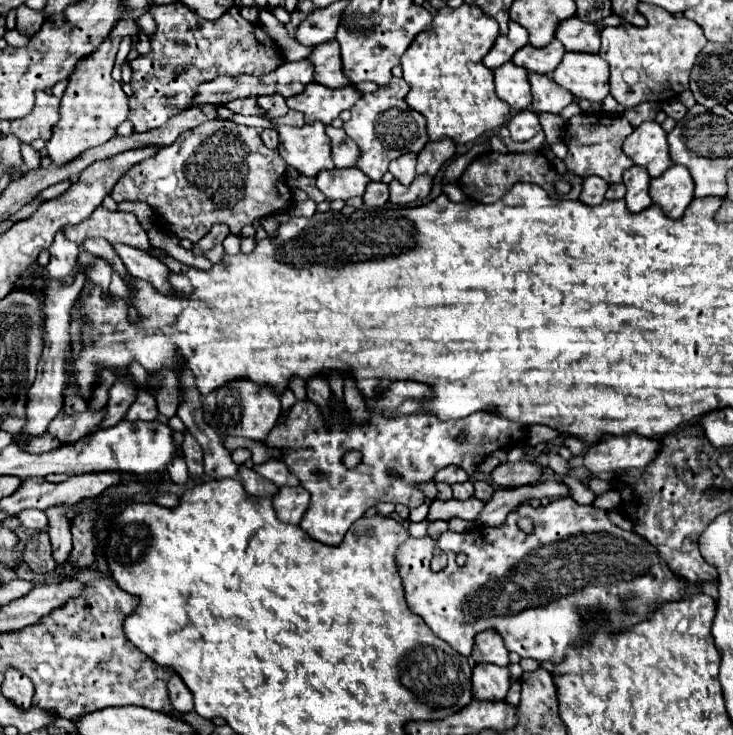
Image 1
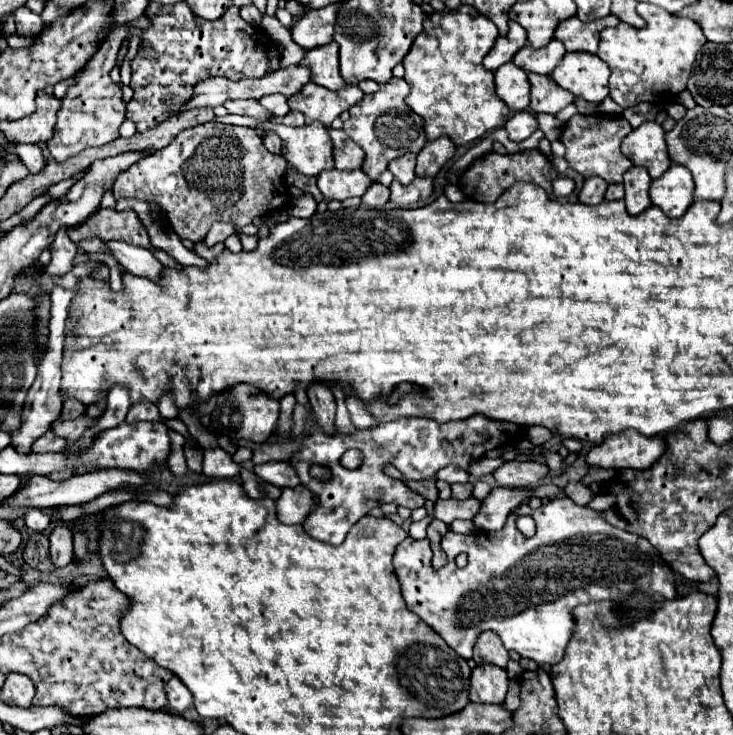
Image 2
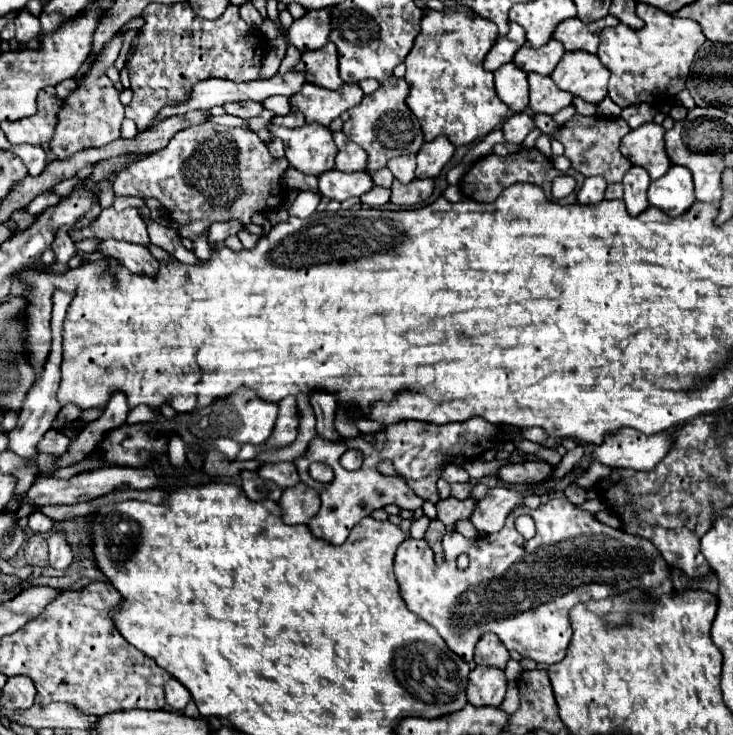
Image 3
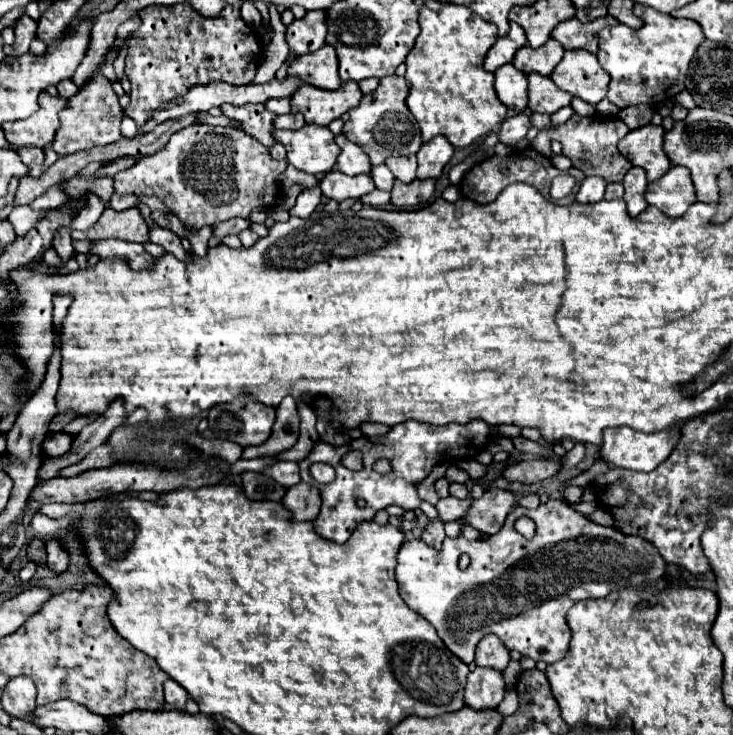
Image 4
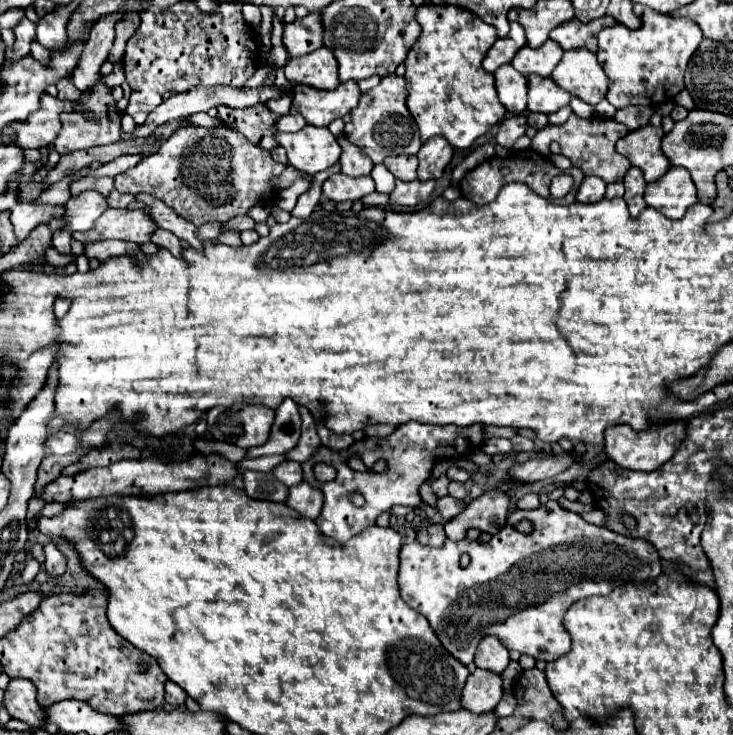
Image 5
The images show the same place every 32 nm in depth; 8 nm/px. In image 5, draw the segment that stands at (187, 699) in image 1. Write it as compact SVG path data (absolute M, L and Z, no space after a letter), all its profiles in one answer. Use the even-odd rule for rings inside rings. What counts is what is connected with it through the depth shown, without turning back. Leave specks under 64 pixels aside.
M168 682L168 684L166 684L166 702L168 702L170 706L182 706L184 700L186 700L186 692L184 692L180 686Z

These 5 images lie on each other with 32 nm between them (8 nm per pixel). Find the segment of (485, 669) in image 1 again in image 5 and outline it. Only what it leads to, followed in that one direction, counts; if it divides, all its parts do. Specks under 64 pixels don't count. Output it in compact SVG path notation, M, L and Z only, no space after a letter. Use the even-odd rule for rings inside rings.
M476 670L468 676L460 706L474 714L486 714L496 708L502 698L502 680L488 670Z

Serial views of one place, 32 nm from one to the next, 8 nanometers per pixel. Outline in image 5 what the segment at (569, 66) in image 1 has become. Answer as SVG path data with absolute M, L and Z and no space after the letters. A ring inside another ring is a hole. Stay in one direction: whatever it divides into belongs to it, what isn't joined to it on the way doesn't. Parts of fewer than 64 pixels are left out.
M584 48L564 52L560 64L554 68L550 78L560 88L592 106L606 96L608 76L604 76L604 70L600 68L596 54Z

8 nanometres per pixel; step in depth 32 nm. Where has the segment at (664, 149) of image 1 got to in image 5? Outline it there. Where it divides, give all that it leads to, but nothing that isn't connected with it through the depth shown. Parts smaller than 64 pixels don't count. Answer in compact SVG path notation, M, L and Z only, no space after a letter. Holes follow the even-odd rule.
M648 124L620 138L616 144L616 152L626 156L632 166L640 168L646 182L656 182L670 168L670 162L660 148L662 136L662 128L654 128Z

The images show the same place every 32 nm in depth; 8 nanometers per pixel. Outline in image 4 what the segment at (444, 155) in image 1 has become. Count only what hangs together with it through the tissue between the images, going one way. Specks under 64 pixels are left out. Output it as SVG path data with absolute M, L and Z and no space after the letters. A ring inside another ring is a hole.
M436 136L434 140L422 144L418 152L418 178L440 178L444 166L450 162L454 154L452 144L444 140L444 136Z

